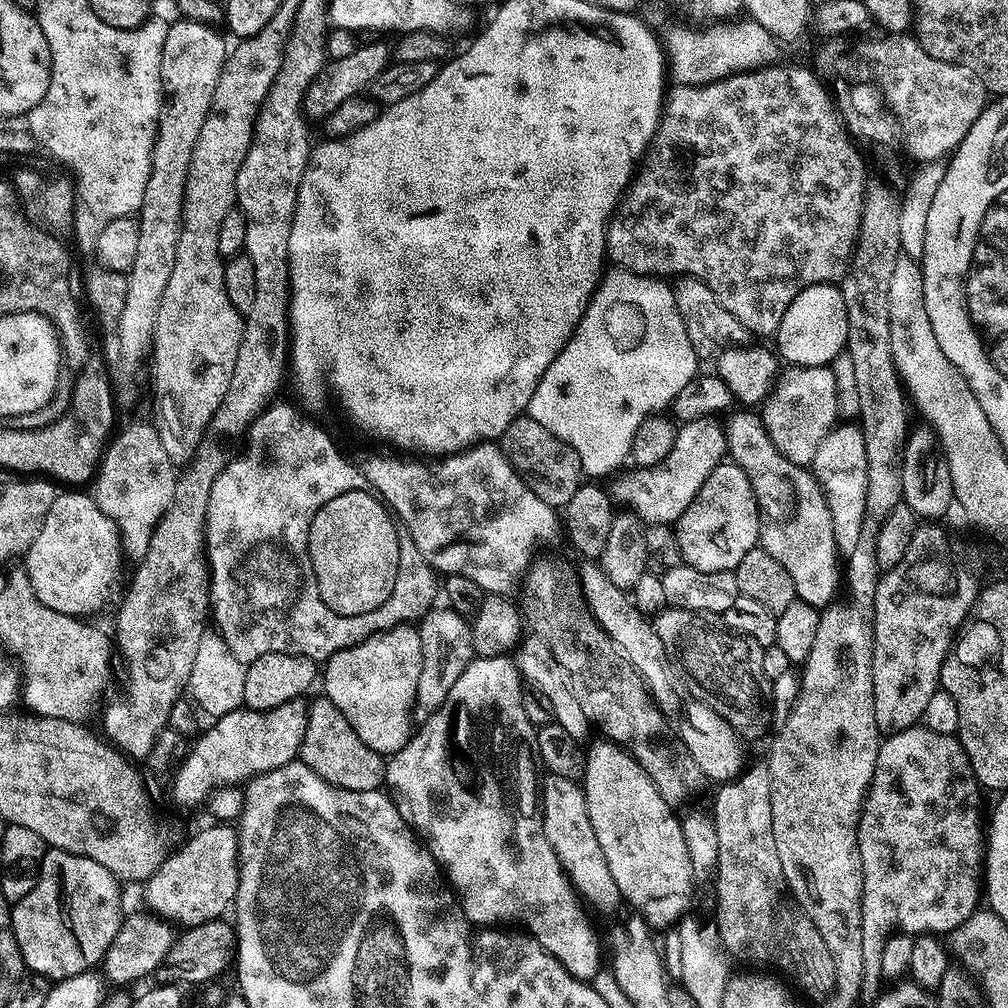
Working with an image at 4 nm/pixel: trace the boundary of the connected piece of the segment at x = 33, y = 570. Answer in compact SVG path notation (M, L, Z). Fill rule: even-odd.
M64 490L54 498L50 514L46 514L46 522L42 522L42 530L38 530L38 538L34 538L23 560L23 567L34 586L38 602L50 606L50 610L58 610L58 614L92 618L95 612L102 611L112 599L117 599L122 588L120 575L124 572L126 556L122 551L120 529L111 517L98 507L95 499L89 493L87 496L84 490Z

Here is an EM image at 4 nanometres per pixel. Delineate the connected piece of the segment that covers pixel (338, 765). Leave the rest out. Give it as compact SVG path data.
M326 698L312 700L308 705L308 721L306 722L306 734L302 738L302 746L298 753L298 759L318 778L338 786L342 790L377 790L386 780L386 760L380 753L370 750L358 734L354 734L354 726L346 722L346 714L334 706Z

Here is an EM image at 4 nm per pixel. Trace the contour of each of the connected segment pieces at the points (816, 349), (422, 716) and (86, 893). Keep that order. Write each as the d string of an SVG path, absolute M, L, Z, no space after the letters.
M836 284L806 286L806 290L798 293L794 302L786 306L786 314L782 314L782 322L774 333L775 340L775 351L788 366L822 368L839 361L848 347L848 315L839 287Z
M434 606L419 621L420 637L422 638L422 675L418 678L414 716L423 722L433 716L446 702L446 694L462 678L462 670L472 663L472 625L465 617L447 606Z
M48 848L34 890L11 905L10 931L18 942L25 969L45 976L48 982L74 978L95 969L120 933L119 887L106 866L98 866L98 862L85 856Z

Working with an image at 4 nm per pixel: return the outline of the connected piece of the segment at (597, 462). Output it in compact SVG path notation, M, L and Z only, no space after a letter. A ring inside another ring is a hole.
M624 268L605 271L600 287L596 289L566 346L550 362L546 374L538 382L534 390L534 398L530 398L527 415L534 418L554 438L566 442L574 454L578 454L578 462L582 462L582 470L585 477L600 478L596 476L608 476L615 468L620 468L629 459L634 434L638 426L646 419L645 412L640 408L640 388L636 388L636 380L628 384L628 356L680 356L684 352L684 360L676 360L676 364L668 364L668 368L680 368L680 376L672 372L660 372L664 376L664 384L656 388L656 392L665 392L668 396L668 388L672 388L672 398L676 398L676 384L684 388L684 364L694 364L690 338L684 329L682 318L678 314L676 305L676 293L671 283L654 276L639 276L633 272L627 272ZM640 336L648 336L648 348L640 348Z

